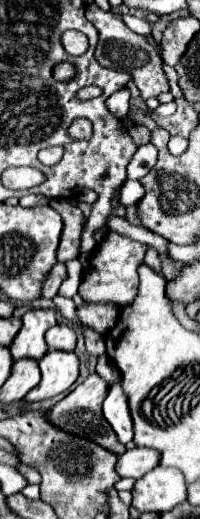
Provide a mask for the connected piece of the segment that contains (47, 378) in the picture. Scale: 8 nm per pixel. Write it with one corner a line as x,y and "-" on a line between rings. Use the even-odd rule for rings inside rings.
48,350
46,356
40,360
42,380
26,394
26,402
38,402
66,392
78,378
78,366
80,360
74,352

